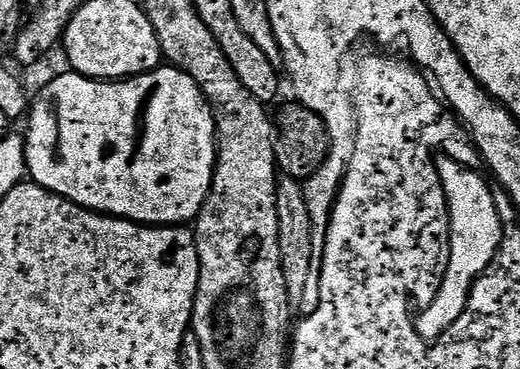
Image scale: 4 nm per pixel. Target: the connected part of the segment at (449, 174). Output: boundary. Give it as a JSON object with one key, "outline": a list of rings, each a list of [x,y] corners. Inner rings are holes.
{"outline":[[[436,157],[435,166],[443,183],[443,190],[447,194],[448,212],[451,214],[450,260],[446,276],[440,291],[431,305],[424,307],[414,319],[415,331],[419,333],[428,344],[434,343],[436,338],[443,335],[451,325],[458,322],[461,312],[467,308],[467,300],[471,295],[471,285],[480,274],[488,269],[495,254],[499,251],[499,241],[503,239],[503,221],[497,216],[497,208],[493,204],[492,187],[487,187],[487,182],[480,171],[467,170],[453,159]]]}

